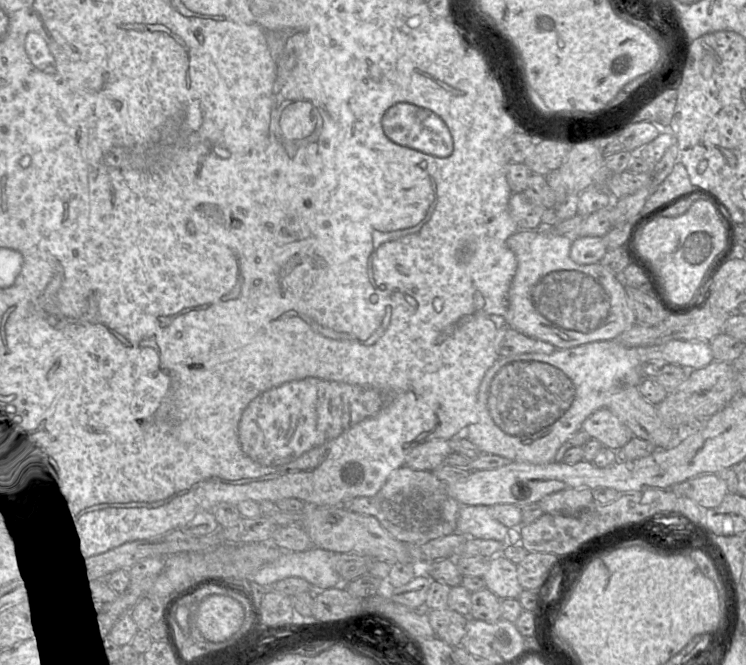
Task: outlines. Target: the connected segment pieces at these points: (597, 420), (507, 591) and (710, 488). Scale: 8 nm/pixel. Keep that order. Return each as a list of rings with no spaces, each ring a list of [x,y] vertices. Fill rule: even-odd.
[[[607,407],[593,412],[584,420],[581,430],[591,439],[598,440],[603,446],[618,451],[634,436],[630,429]]]
[[[501,553],[489,560],[489,569],[482,577],[486,588],[500,599],[518,598],[523,590],[518,582],[517,564]]]
[[[706,474],[681,482],[672,489],[674,492],[695,501],[702,508],[718,507],[728,492],[724,480],[716,474]]]

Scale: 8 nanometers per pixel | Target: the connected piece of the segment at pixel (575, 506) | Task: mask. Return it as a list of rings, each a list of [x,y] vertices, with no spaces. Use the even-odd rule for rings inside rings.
[[[567,488],[543,497],[538,503],[544,513],[577,514],[593,500],[590,488]]]

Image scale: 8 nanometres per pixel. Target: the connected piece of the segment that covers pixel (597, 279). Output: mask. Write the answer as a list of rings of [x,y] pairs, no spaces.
[[[546,229],[517,230],[507,239],[515,254],[517,269],[508,293],[507,321],[509,328],[531,338],[552,344],[557,350],[577,347],[602,340],[615,340],[637,321],[630,307],[625,285],[620,276],[600,263],[580,265],[570,258],[572,238],[548,233]]]

